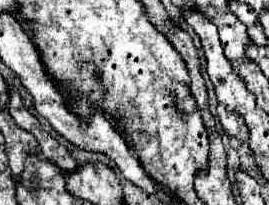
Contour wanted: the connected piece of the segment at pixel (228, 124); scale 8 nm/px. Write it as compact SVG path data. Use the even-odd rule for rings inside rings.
M217 104L217 116L219 116L219 122L223 126L223 130L229 134L229 136L239 136L243 142L247 142L249 138L249 130L243 122L243 116L237 116L237 112L225 112L225 104Z

